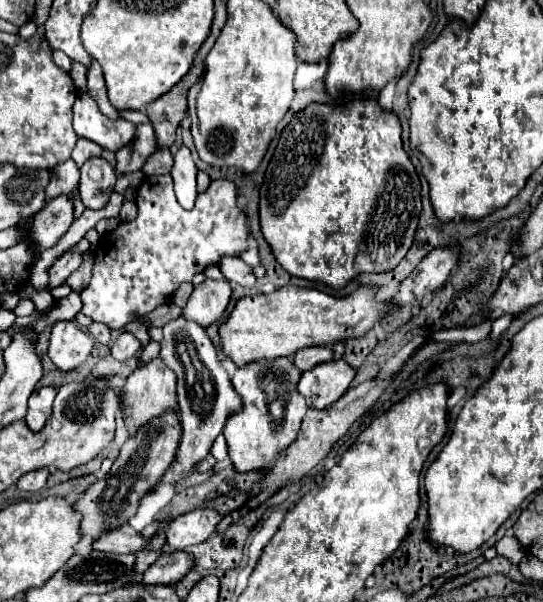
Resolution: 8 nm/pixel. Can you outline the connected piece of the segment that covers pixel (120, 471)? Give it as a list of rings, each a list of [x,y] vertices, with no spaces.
[[[166,417],[166,421],[154,421],[154,425],[146,425],[146,429],[140,429],[136,437],[130,437],[122,445],[120,457],[114,461],[108,475],[100,481],[94,481],[72,505],[74,511],[82,513],[84,517],[80,523],[80,533],[98,539],[102,533],[116,529],[118,525],[124,525],[130,517],[134,517],[140,499],[160,483],[164,471],[174,461],[180,437],[180,417]]]

